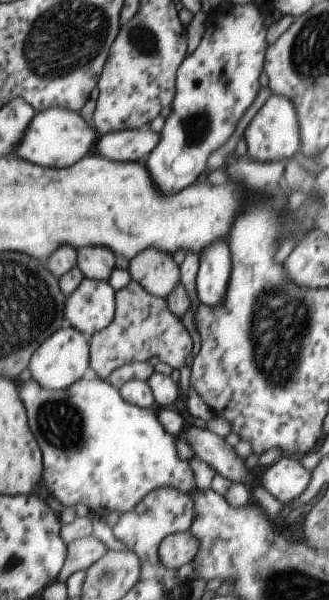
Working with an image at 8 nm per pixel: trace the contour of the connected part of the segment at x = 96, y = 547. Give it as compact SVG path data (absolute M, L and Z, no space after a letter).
M94 536L74 539L67 546L67 561L64 563L63 570L59 575L62 582L68 582L78 574L85 574L87 569L99 559L102 559L108 551L106 543Z

